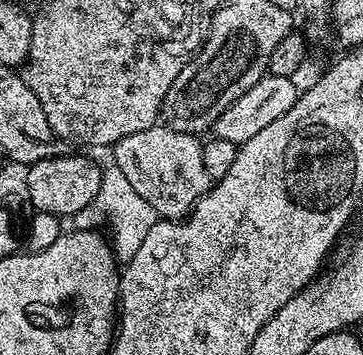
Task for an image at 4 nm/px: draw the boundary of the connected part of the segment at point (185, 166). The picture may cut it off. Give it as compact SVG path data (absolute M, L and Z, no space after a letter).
M156 125L149 129L141 129L141 133L129 133L120 143L114 144L114 166L119 167L126 181L137 191L163 219L182 219L191 213L195 202L211 190L213 180L205 173L205 161L201 161L203 143L194 134L177 132L166 125Z

